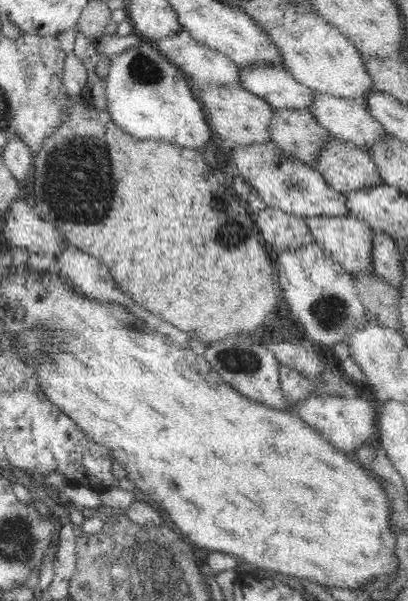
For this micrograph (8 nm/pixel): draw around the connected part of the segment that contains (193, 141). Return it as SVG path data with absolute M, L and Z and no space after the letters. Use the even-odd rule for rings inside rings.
M143 43L132 48L128 47L118 58L111 60L110 70L105 78L106 109L110 113L113 123L140 140L164 139L169 143L191 149L198 149L208 144L210 138L215 138L214 132L209 129L207 116L200 103L194 99L185 77L186 75L170 63L170 60L166 60L156 47Z

